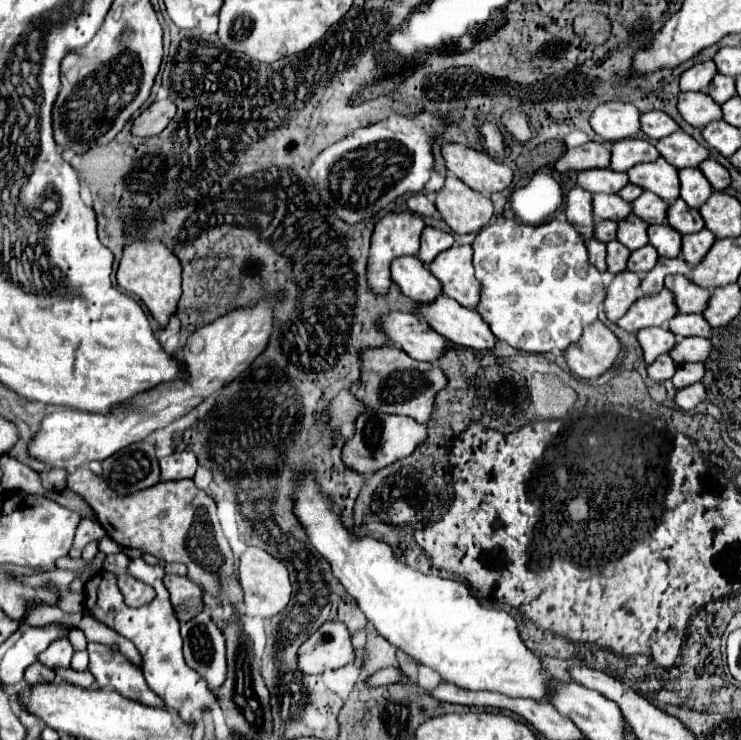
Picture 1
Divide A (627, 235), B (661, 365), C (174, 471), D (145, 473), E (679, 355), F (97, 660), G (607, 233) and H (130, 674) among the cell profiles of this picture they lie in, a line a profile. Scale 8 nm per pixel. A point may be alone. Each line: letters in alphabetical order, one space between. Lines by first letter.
A
B
C
D
E
F H
G

